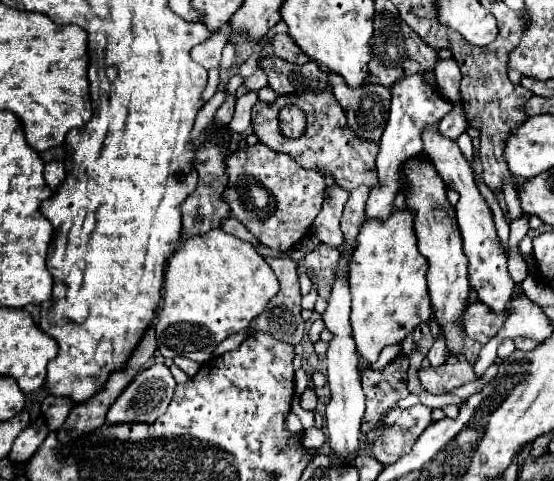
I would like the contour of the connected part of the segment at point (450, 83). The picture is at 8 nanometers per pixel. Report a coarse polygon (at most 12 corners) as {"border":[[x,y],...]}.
{"border":[[455,60],[437,64],[437,90],[461,104],[461,71]]}

